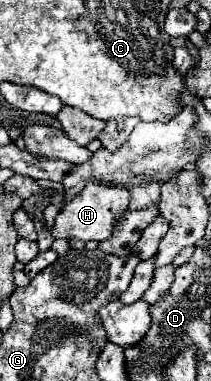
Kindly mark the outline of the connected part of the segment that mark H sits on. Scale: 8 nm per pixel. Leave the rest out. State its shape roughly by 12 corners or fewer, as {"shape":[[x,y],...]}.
{"shape":[[87,181],[53,239],[103,241],[129,205],[121,185]]}

